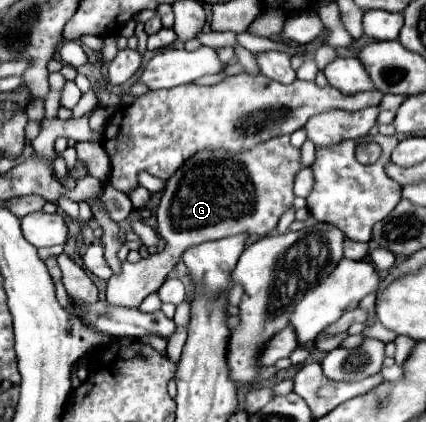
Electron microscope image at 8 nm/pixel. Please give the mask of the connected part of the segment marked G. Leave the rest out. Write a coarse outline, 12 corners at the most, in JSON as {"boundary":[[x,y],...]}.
{"boundary":[[289,136],[195,152],[165,182],[165,250],[123,262],[111,306],[139,308],[191,246],[269,234],[291,206]]}

